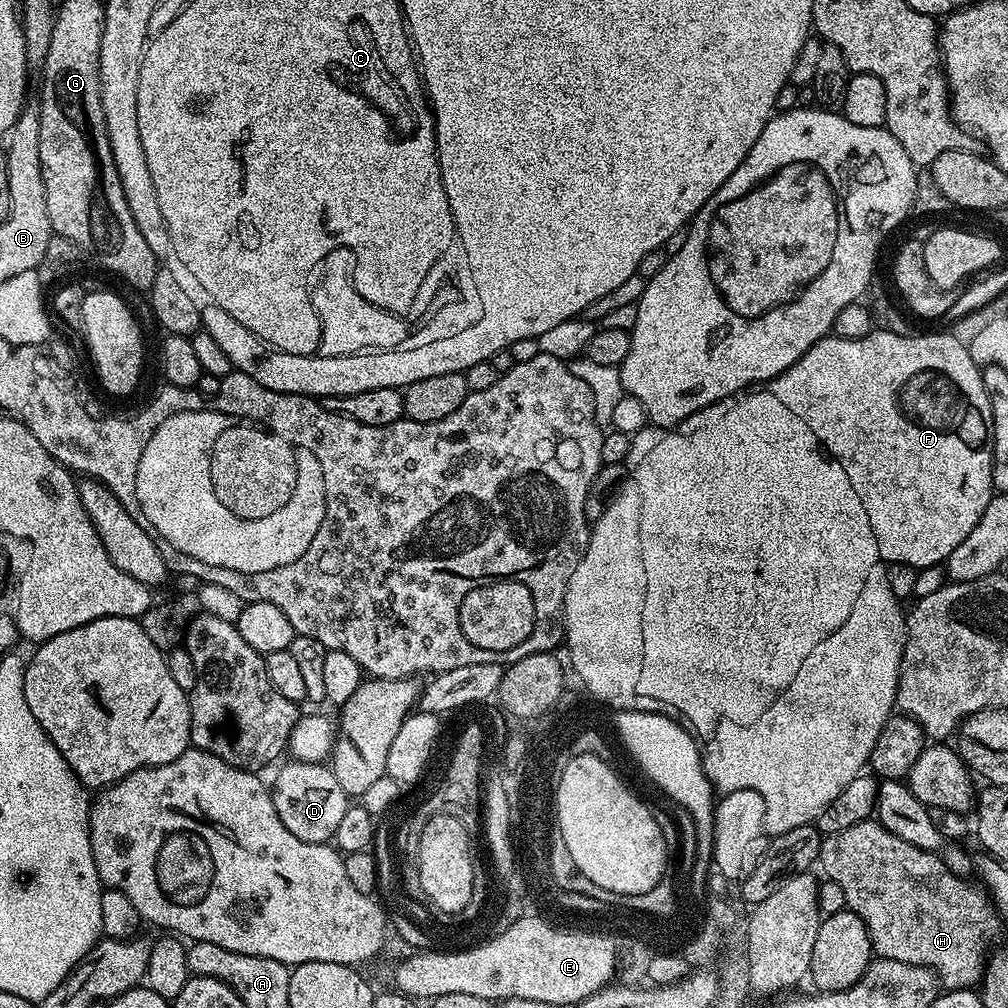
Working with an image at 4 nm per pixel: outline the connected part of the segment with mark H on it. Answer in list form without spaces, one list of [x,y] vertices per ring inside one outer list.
[[[869,818],[854,826],[846,826],[846,830],[827,833],[820,841],[818,868],[844,891],[847,911],[862,918],[873,953],[879,959],[929,968],[948,990],[975,989],[981,983],[988,935],[996,927],[1001,927],[1002,921],[983,887],[971,879],[956,877],[936,852],[927,852],[918,846],[910,846],[910,842],[902,842],[898,834],[890,834],[879,820]]]

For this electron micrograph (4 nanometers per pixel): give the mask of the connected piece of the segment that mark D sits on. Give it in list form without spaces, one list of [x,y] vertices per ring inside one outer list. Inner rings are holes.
[[[289,759],[287,763],[279,765],[281,768],[276,776],[276,785],[273,783],[270,788],[274,810],[278,810],[278,818],[282,818],[282,826],[286,826],[286,830],[290,830],[294,838],[302,838],[302,842],[322,844],[331,841],[334,830],[338,830],[338,821],[341,820],[342,814],[346,814],[350,797],[342,790],[342,786],[338,786],[338,778],[334,778],[331,767],[323,763],[307,764],[293,759]]]

